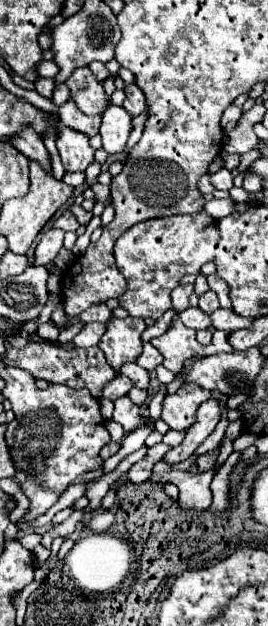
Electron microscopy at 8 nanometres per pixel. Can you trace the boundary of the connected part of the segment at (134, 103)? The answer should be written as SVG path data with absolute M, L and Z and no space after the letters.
M127 85L125 93L127 93L127 97L123 101L123 109L127 113L131 113L135 117L135 115L139 115L139 113L143 113L147 109L145 99L143 99L143 91L137 85Z

